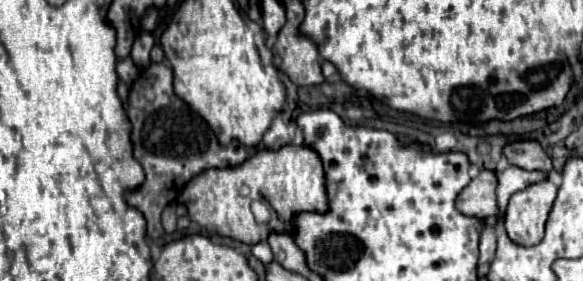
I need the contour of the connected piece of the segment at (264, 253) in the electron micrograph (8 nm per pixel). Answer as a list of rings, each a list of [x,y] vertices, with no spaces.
[[[257,243],[251,247],[251,253],[263,263],[263,265],[269,265],[273,261],[273,253],[271,253],[271,247],[267,243]]]

